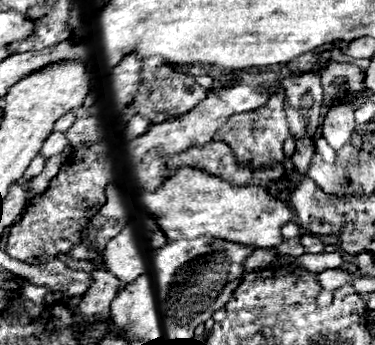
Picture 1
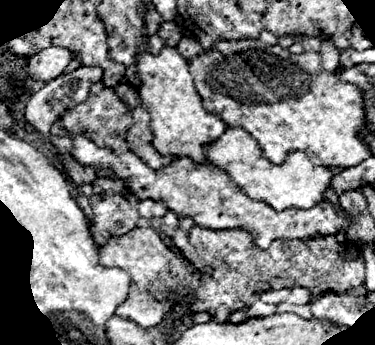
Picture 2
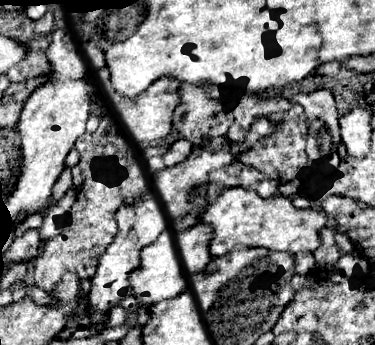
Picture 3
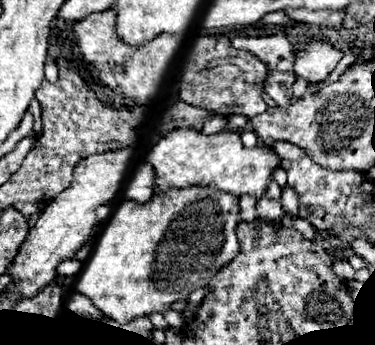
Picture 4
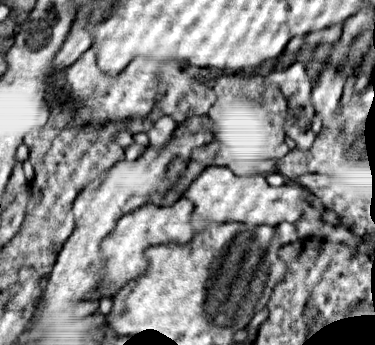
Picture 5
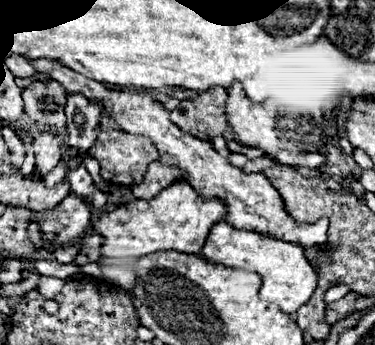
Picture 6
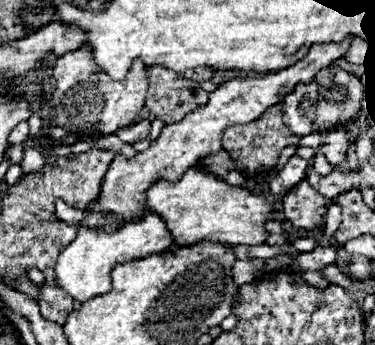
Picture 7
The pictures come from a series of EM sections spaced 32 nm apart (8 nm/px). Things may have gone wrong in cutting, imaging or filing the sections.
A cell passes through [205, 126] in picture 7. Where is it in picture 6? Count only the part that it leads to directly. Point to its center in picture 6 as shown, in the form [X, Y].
[256, 208]

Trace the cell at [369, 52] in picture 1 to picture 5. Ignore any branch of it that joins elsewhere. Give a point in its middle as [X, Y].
[333, 35]

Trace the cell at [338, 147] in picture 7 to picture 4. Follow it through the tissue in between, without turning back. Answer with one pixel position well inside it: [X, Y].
[317, 60]

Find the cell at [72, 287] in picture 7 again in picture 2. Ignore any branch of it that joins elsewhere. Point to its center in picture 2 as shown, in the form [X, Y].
[298, 181]

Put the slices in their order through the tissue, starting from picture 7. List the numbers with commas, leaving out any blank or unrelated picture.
7, 6, 1, 2, 3, 5, 4

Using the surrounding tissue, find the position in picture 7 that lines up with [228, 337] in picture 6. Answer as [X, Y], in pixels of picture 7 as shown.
[143, 329]

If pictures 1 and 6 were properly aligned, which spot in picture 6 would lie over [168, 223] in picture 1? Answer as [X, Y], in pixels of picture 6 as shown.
[196, 234]

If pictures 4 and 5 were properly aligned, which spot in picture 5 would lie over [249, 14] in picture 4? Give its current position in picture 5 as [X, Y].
[275, 48]

